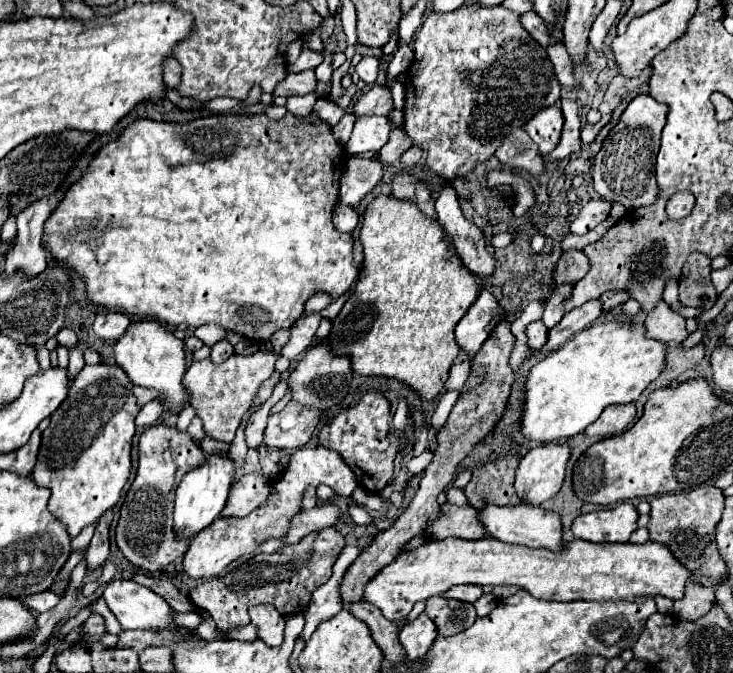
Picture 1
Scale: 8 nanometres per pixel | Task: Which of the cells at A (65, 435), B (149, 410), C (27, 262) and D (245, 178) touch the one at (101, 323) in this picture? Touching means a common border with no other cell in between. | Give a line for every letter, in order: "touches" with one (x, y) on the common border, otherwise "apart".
A: apart
B: apart
C: apart
D: touches (118, 311)

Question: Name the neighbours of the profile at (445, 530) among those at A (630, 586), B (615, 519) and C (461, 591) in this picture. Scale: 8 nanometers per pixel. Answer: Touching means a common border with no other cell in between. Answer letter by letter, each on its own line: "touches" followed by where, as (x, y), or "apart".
A: touches (458, 538)
B: apart
C: apart

